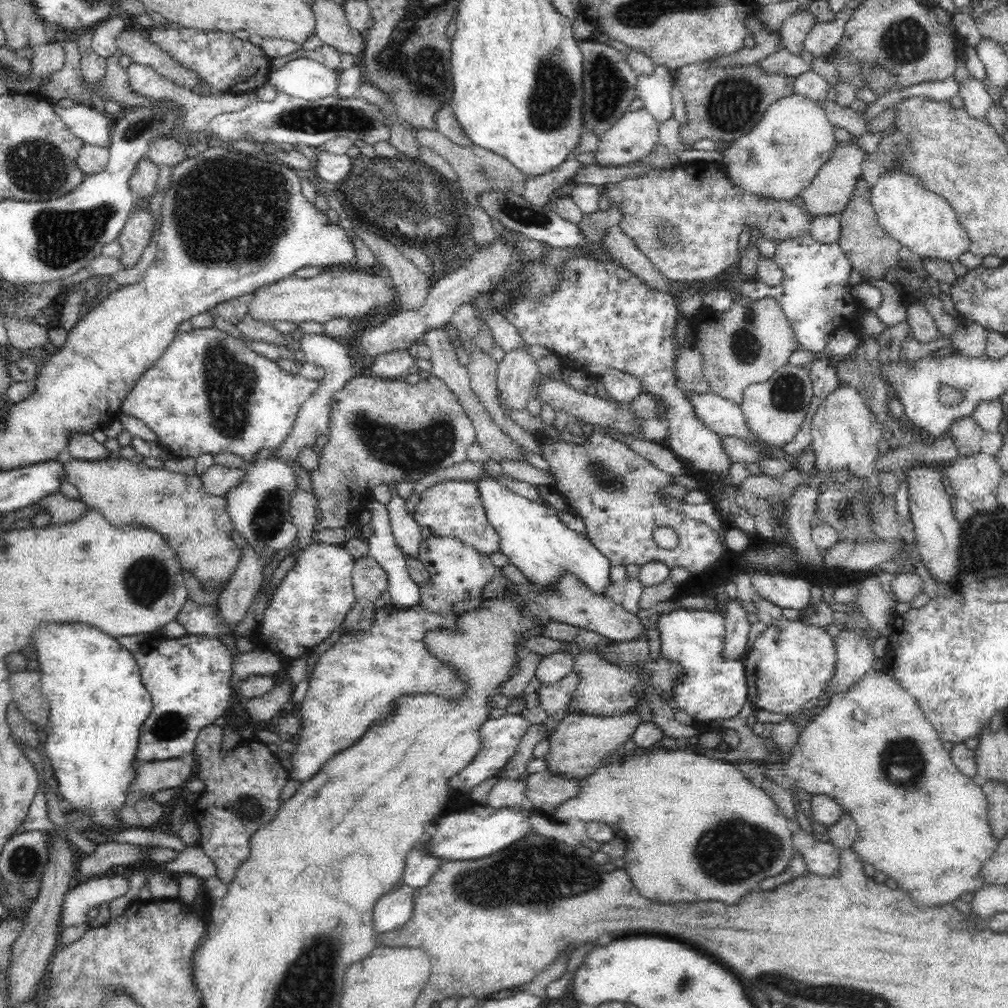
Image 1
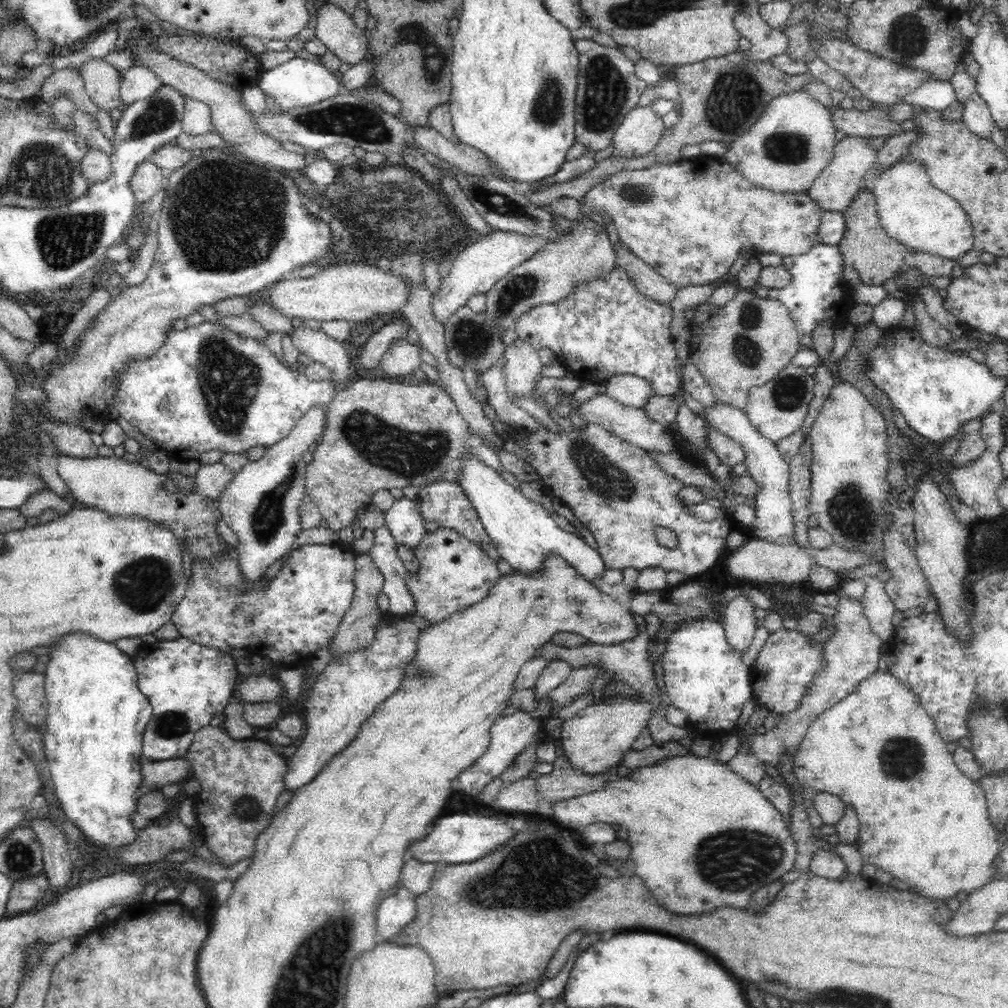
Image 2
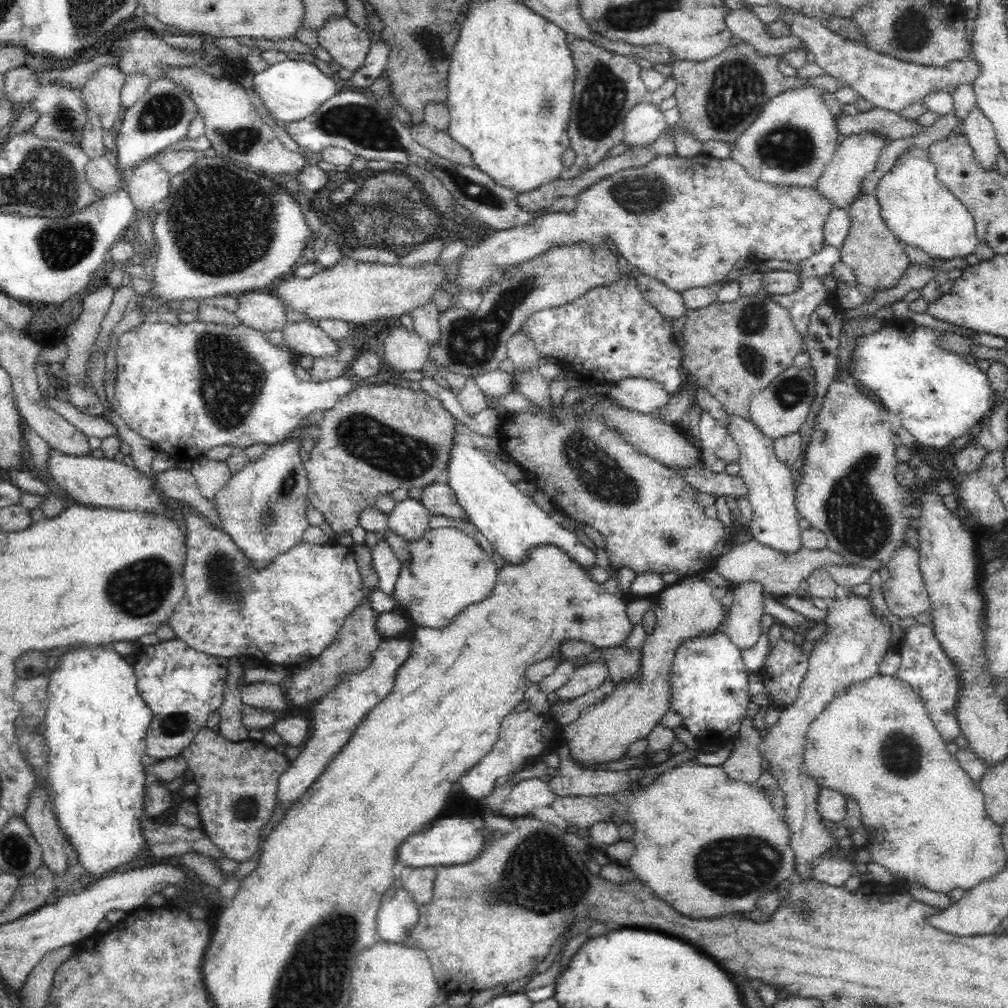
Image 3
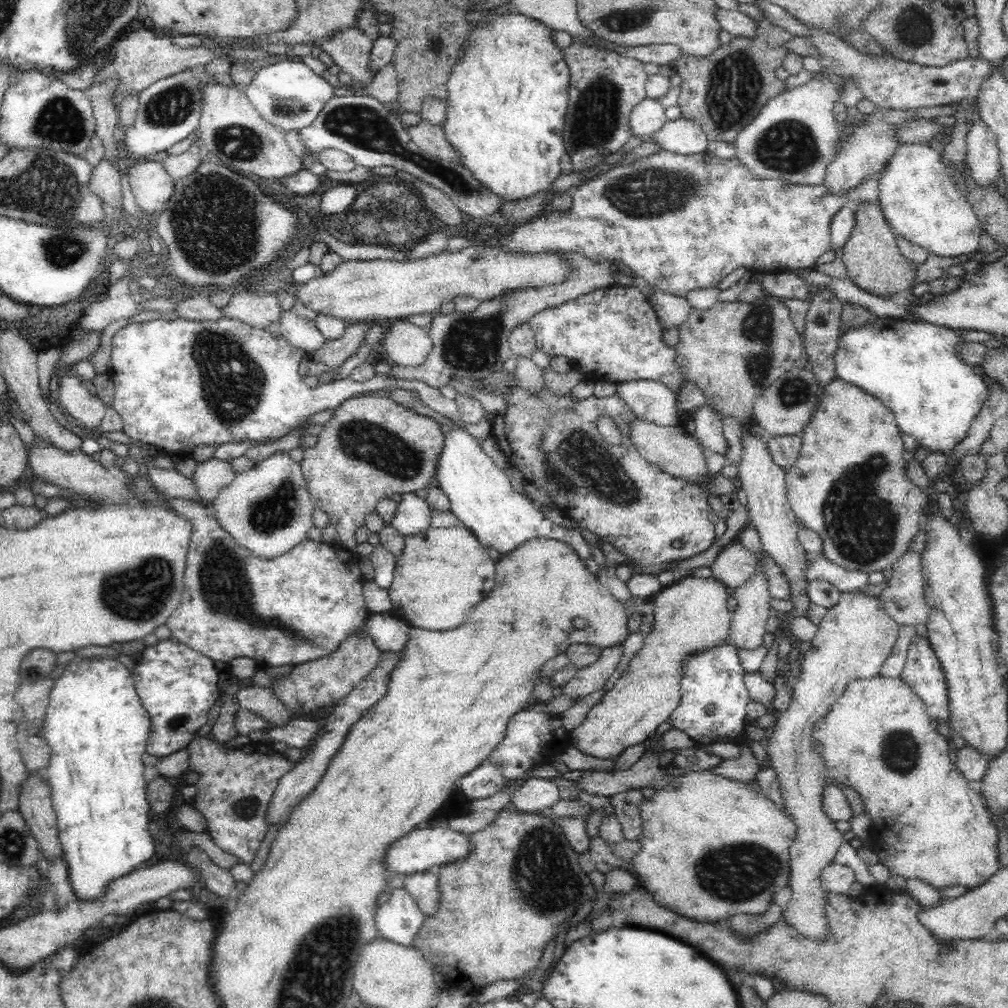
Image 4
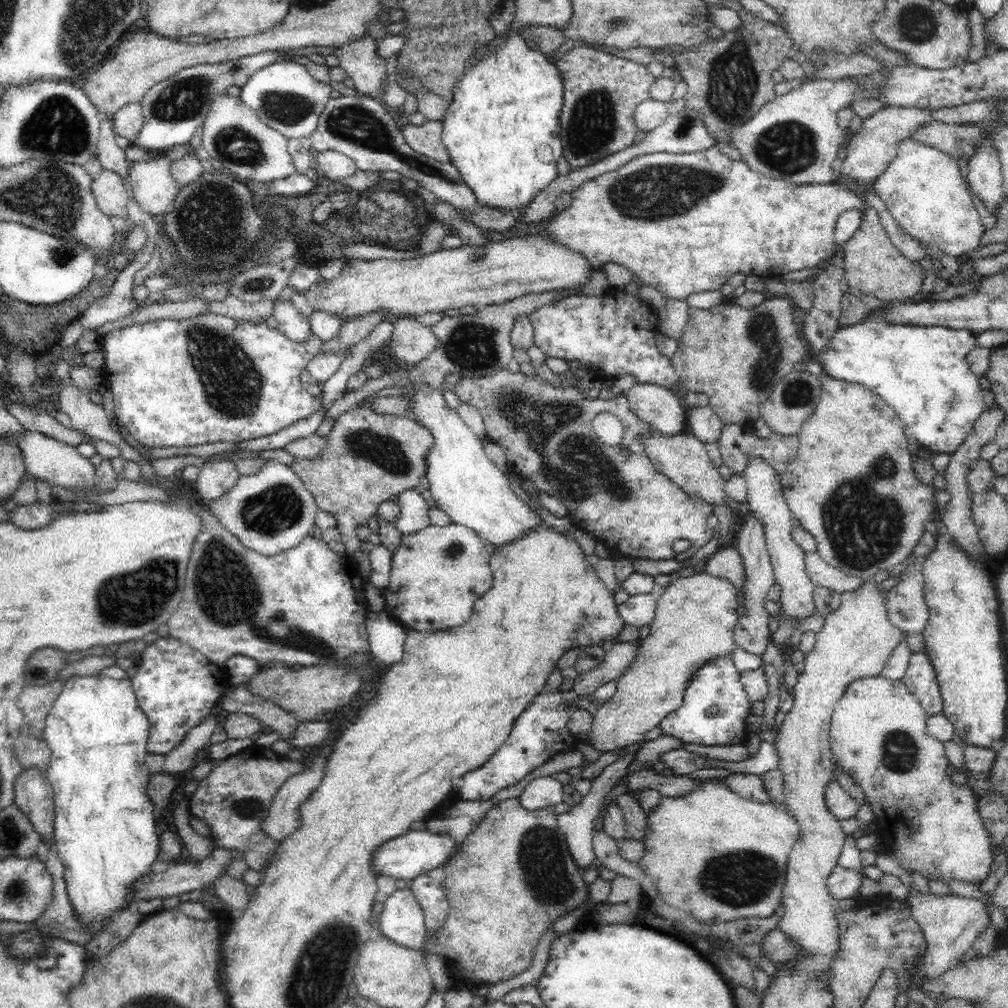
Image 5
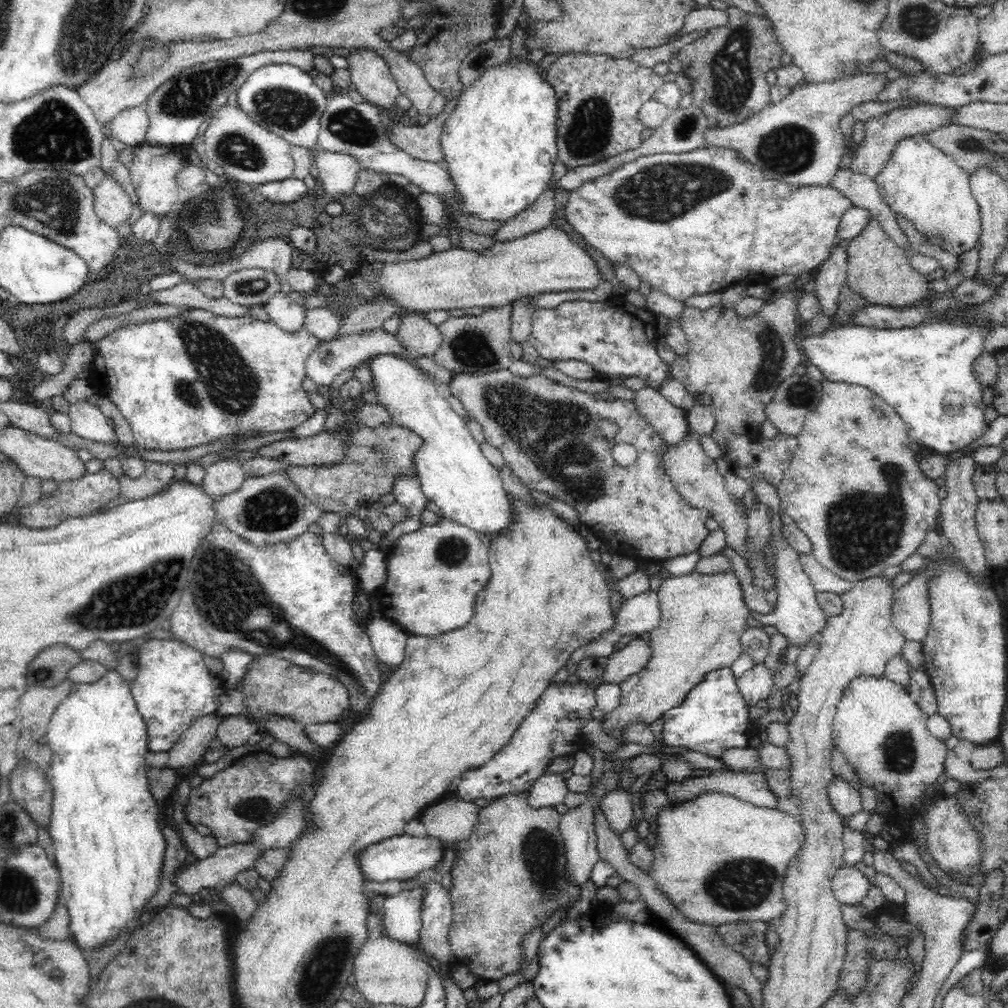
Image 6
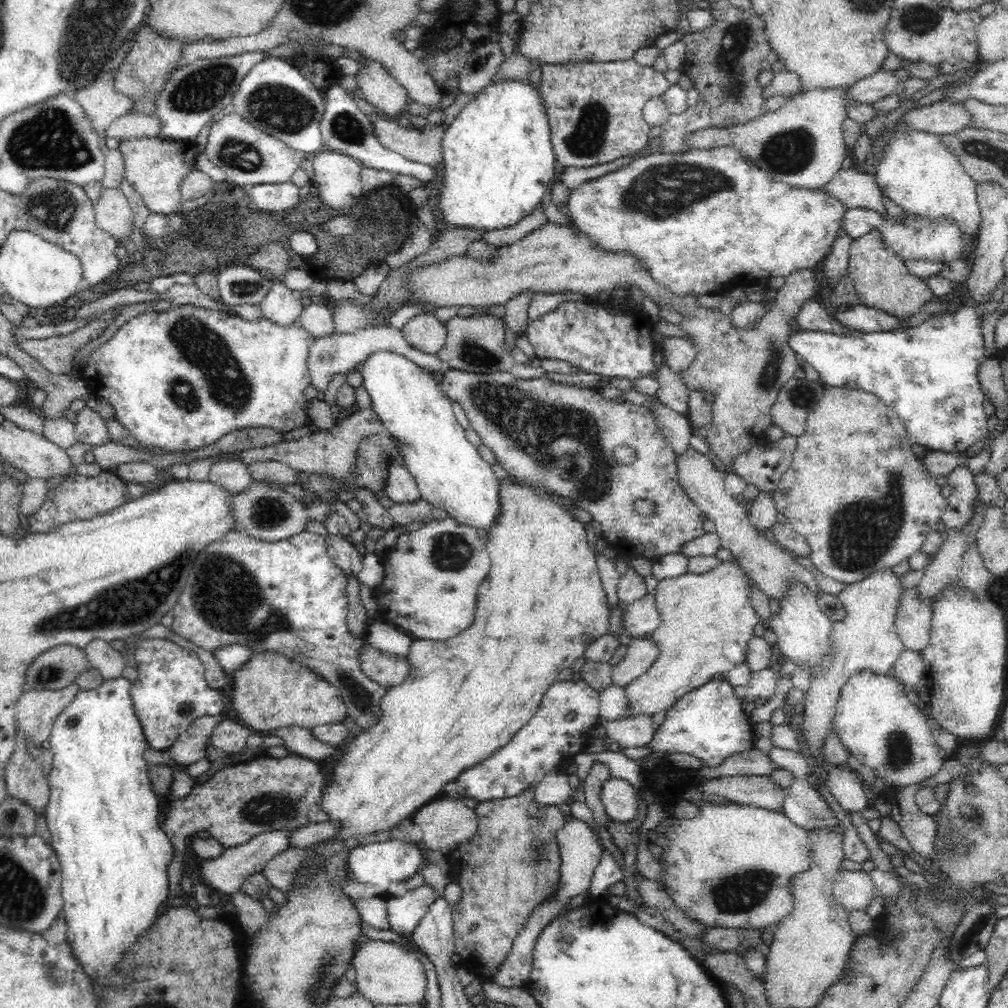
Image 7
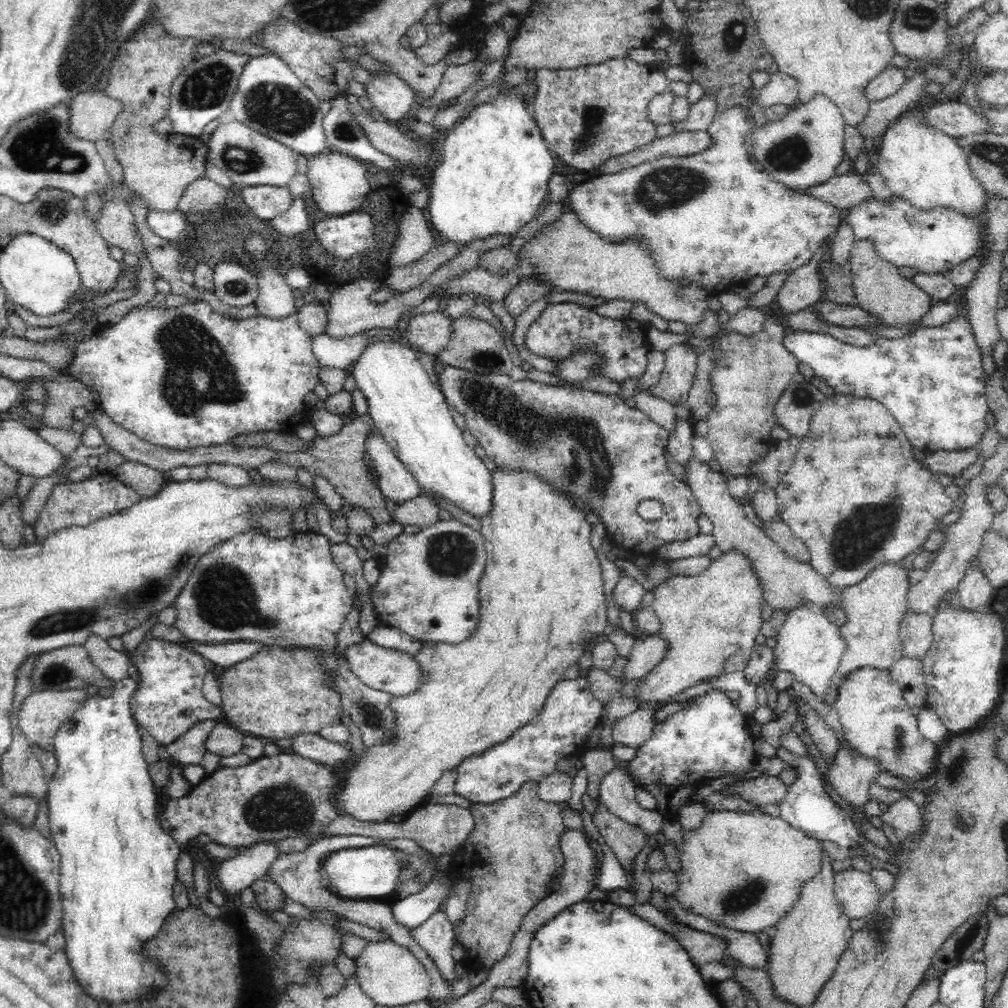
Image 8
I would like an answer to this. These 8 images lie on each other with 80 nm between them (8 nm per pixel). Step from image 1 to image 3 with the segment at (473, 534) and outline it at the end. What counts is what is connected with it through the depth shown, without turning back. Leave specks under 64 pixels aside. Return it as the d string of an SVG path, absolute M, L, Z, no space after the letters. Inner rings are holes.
M432 483L424 487L421 501L431 516L438 514L438 516L450 516L450 518L469 521L448 483Z

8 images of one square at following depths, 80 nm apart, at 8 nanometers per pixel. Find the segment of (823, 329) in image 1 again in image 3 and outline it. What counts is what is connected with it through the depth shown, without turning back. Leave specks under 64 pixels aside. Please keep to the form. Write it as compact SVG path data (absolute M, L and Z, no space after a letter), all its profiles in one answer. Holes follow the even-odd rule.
M826 243L816 254L798 263L799 289L790 294L771 295L771 299L788 309L796 330L802 337L810 324L810 314L824 302L830 307L841 308L832 294L826 291L822 276L830 276L832 264L841 260L839 248Z

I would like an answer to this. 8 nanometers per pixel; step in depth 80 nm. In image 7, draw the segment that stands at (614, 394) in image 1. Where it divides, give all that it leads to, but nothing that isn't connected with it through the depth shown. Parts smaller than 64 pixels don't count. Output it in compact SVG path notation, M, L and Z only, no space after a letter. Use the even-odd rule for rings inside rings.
M666 405L656 406L656 412L653 416L656 418L656 424L666 435L667 446L674 452L677 458L686 454L690 450L690 440L694 434L690 422L685 415L680 415L674 410L670 410Z

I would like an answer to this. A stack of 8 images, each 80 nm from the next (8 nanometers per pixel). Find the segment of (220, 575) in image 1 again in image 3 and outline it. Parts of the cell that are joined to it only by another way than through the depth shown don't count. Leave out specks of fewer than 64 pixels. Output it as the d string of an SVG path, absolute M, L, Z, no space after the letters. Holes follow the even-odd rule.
M51 449L46 469L48 469L50 478L80 504L94 504L94 506L106 507L107 509L137 510L138 512L160 513L164 517L170 516L160 503L158 497L160 492L156 491L158 483L152 484L135 467L125 466L123 462L93 458L91 455L69 456Z

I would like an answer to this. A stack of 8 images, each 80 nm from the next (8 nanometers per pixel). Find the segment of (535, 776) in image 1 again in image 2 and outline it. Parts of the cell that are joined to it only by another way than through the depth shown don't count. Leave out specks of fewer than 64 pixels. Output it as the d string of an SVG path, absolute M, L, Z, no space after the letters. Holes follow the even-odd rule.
M555 741L558 759L553 764L552 773L541 775L535 784L542 800L548 805L560 800L570 799L585 795L603 787L603 780L597 774L582 773L581 770L572 768L562 749L561 741Z

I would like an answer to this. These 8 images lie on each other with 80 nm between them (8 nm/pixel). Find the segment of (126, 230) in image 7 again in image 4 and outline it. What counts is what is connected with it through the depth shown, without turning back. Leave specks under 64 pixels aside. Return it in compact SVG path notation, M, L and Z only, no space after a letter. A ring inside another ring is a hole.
M102 159L96 168L91 169L89 188L100 202L122 212L124 211L122 207L124 197L120 180L120 173L108 161Z

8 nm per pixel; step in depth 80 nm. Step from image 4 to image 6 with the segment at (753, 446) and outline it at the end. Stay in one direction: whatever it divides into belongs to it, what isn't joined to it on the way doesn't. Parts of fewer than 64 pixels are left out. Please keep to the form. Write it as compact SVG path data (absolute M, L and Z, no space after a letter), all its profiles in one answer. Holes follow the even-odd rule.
M760 479L749 488L750 494L747 502L759 502L765 504L771 510L772 520L772 547L775 552L775 590L777 591L777 603L770 614L758 614L752 611L749 622L762 622L764 626L773 626L778 633L786 637L788 644L795 645L799 649L807 647L810 643L818 645L821 632L827 627L827 616L819 607L816 591L811 583L810 577L802 569L799 554L786 543L781 536L781 529L787 519L780 510L780 499L776 495L776 489Z

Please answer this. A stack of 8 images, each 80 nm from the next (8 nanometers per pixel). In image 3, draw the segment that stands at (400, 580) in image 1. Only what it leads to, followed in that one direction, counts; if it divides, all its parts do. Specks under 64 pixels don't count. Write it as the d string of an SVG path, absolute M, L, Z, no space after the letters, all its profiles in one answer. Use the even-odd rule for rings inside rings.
M378 531L375 534L380 538L380 541L371 550L371 561L374 573L376 573L376 579L378 579L377 587L382 592L392 595L398 572L400 572L401 561L392 552L392 549L388 547L386 541L382 540L384 532Z

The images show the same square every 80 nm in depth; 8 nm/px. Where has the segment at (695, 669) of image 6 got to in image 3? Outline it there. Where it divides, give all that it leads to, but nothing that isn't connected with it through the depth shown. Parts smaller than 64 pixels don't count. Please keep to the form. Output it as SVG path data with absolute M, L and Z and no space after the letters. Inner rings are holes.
M692 576L666 586L654 598L656 604L655 627L647 634L640 648L638 679L616 682L612 692L601 702L586 707L571 724L561 726L562 740L567 741L570 756L580 765L600 765L624 757L627 748L636 741L646 739L650 731L671 710L671 664L675 652L684 639L709 635L710 631L724 629L726 609L720 601L718 589L709 581Z

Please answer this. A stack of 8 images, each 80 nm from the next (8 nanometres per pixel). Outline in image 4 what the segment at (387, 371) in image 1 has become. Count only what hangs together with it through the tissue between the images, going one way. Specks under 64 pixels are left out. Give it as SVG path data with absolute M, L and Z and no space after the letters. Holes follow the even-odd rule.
M406 318L396 320L386 332L381 346L386 361L398 366L420 366L433 349L428 328L416 326Z

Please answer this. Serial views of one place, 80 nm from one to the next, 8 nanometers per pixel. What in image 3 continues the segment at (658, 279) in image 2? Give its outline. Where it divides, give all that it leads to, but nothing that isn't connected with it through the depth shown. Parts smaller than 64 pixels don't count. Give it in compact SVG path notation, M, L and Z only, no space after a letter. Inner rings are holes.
M638 274L637 287L642 296L649 300L657 310L668 320L673 321L682 318L687 313L682 295L674 290L668 289L664 283Z

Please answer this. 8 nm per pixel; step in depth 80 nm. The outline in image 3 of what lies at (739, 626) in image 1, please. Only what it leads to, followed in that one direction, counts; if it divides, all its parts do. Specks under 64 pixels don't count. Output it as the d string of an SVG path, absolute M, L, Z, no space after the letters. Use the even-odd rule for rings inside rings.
M758 582L732 586L733 603L724 622L724 634L741 650L752 648L762 634L763 602L768 595Z

